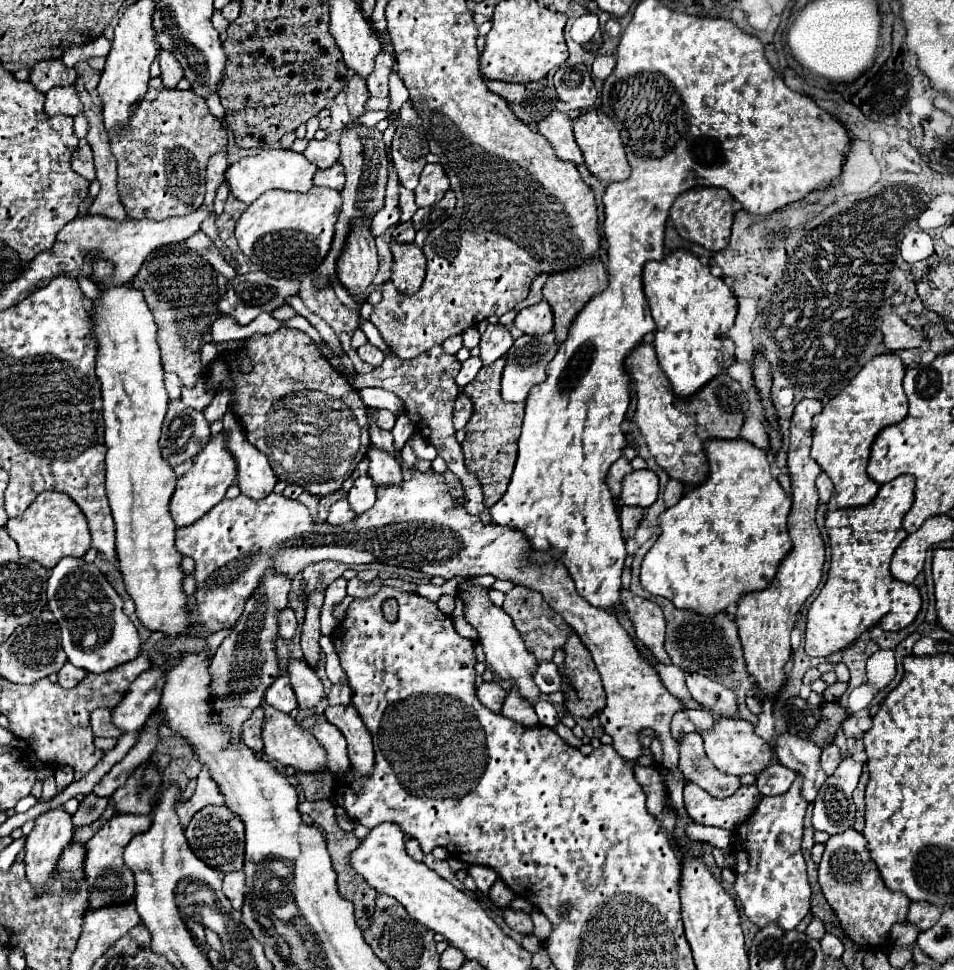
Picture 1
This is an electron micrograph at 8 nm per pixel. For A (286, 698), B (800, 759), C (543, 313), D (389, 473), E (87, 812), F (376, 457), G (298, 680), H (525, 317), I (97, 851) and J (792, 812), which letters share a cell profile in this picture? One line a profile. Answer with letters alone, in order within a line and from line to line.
A
B
C H
D F
E
G
I
J

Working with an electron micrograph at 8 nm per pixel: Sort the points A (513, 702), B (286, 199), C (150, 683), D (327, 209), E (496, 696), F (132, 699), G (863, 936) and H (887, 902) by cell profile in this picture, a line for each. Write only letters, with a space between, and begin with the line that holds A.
A
B D
C F
E
G H

